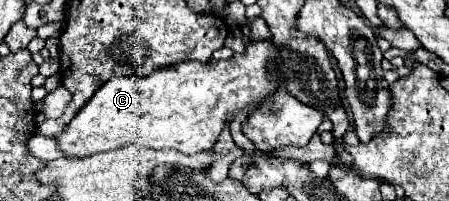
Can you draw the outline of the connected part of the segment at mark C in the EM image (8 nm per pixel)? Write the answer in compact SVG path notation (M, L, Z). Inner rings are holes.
M261 39L251 41L243 53L235 53L225 61L183 61L171 67L161 67L147 77L113 77L91 97L83 109L79 109L65 133L57 137L61 151L65 151L69 157L89 157L133 143L151 149L177 149L185 155L213 149L227 123L231 123L241 111L251 113L261 109L265 101L283 85L281 67L285 61L281 59L281 53L285 49L287 47L277 47L269 39Z

